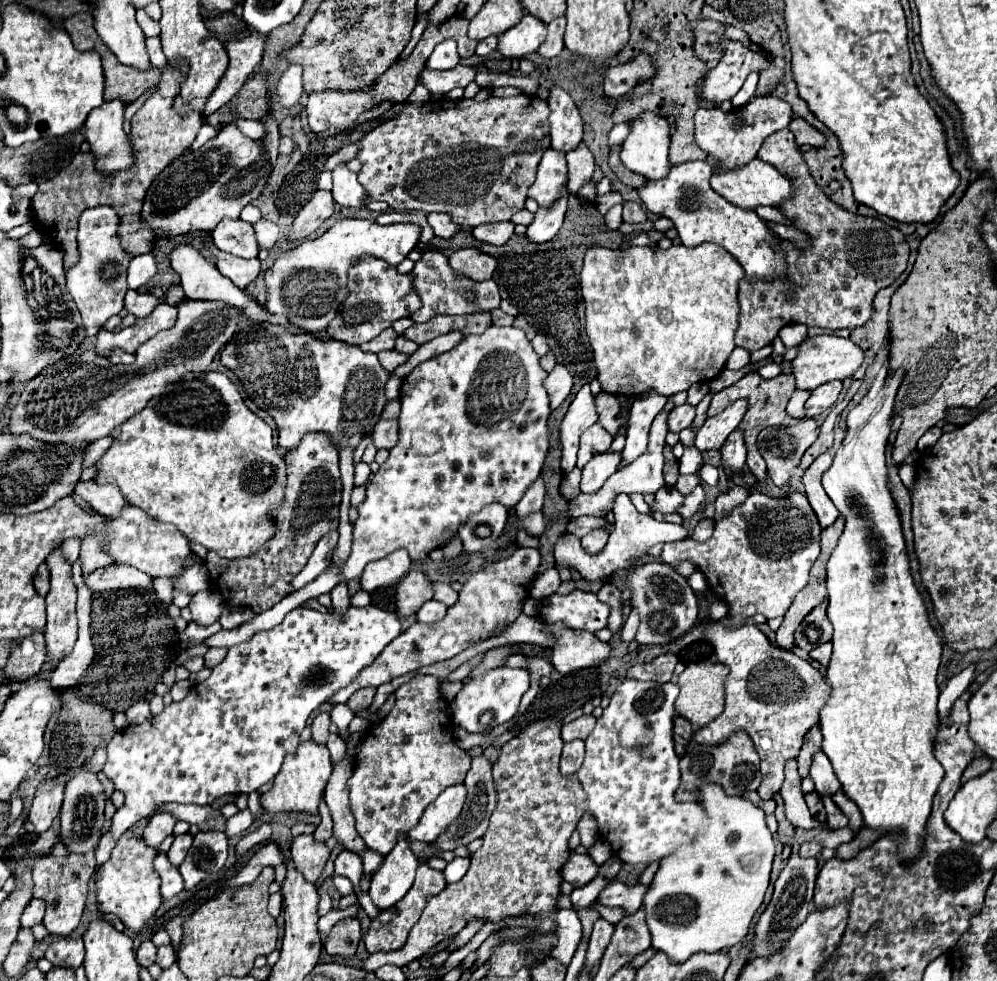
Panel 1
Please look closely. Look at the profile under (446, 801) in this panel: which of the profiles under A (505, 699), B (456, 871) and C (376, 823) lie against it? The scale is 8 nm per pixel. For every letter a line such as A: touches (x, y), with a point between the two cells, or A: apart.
A: apart
B: apart
C: touches (431, 802)

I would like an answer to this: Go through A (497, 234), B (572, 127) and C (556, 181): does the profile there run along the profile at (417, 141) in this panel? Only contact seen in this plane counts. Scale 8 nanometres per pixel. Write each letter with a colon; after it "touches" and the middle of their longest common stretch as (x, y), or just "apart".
A: touches (490, 222)
B: touches (548, 123)
C: touches (536, 171)

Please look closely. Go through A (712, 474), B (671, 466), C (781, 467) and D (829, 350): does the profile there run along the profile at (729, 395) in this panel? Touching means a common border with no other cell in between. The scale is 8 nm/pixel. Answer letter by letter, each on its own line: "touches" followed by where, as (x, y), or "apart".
A: apart
B: apart
C: touches (758, 447)
D: touches (794, 380)

